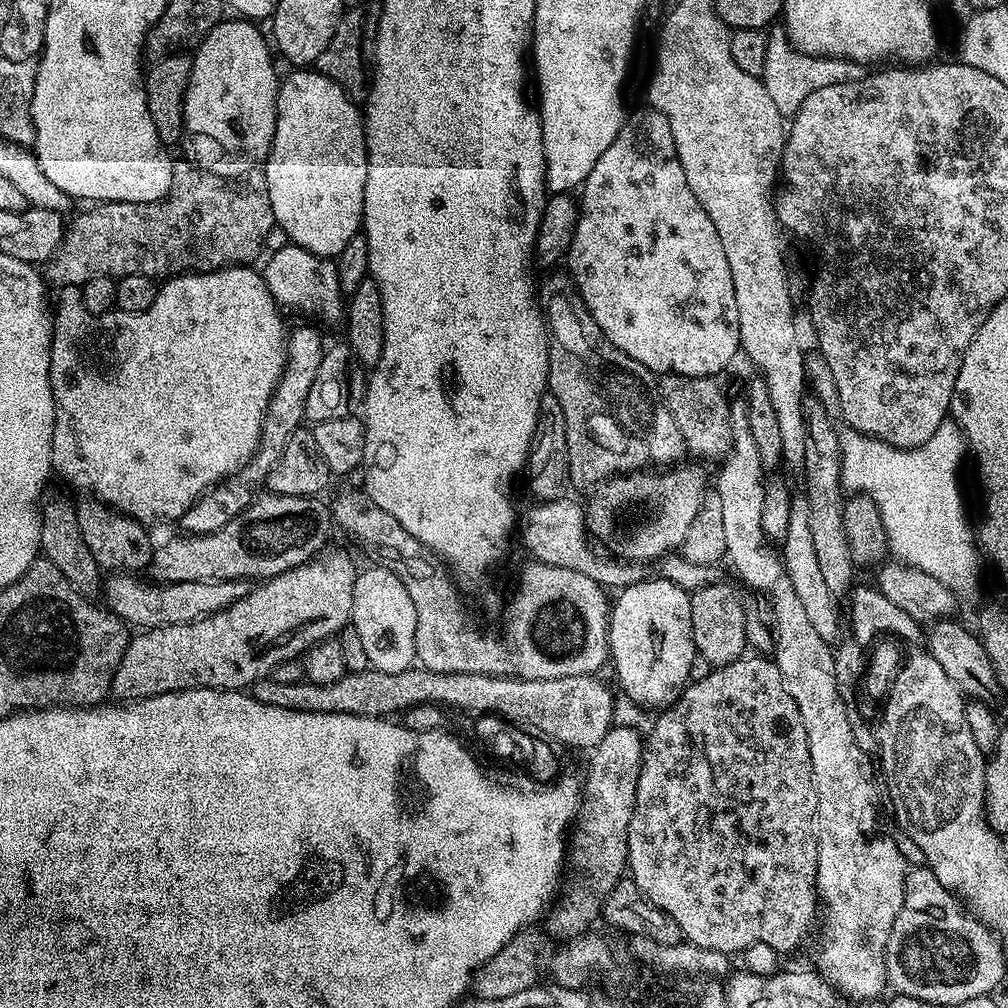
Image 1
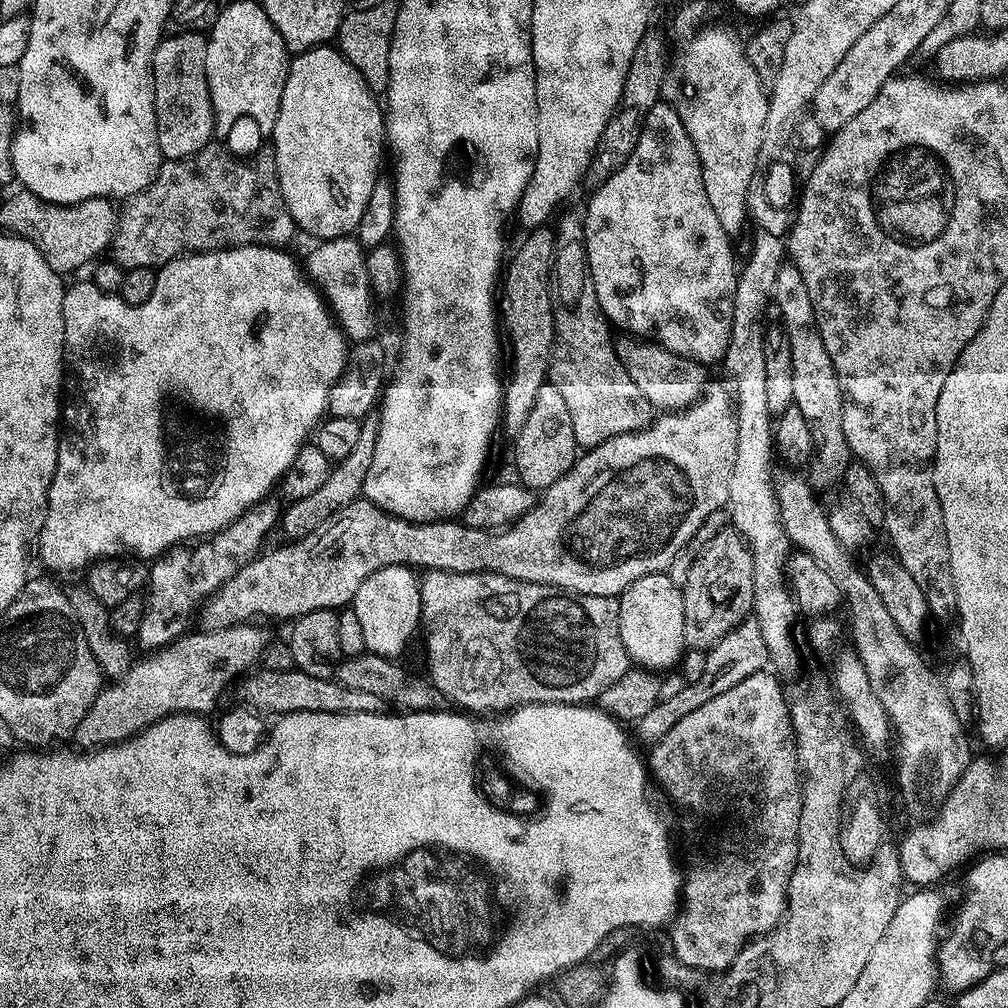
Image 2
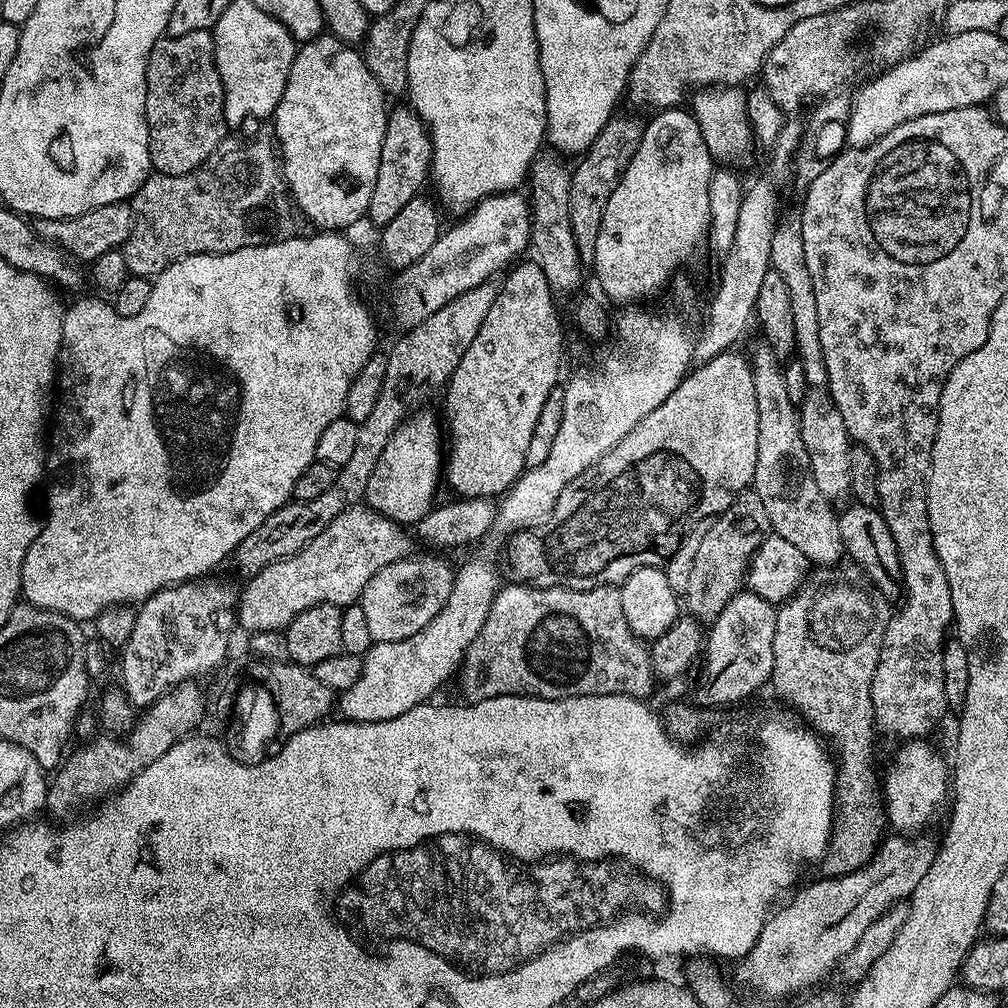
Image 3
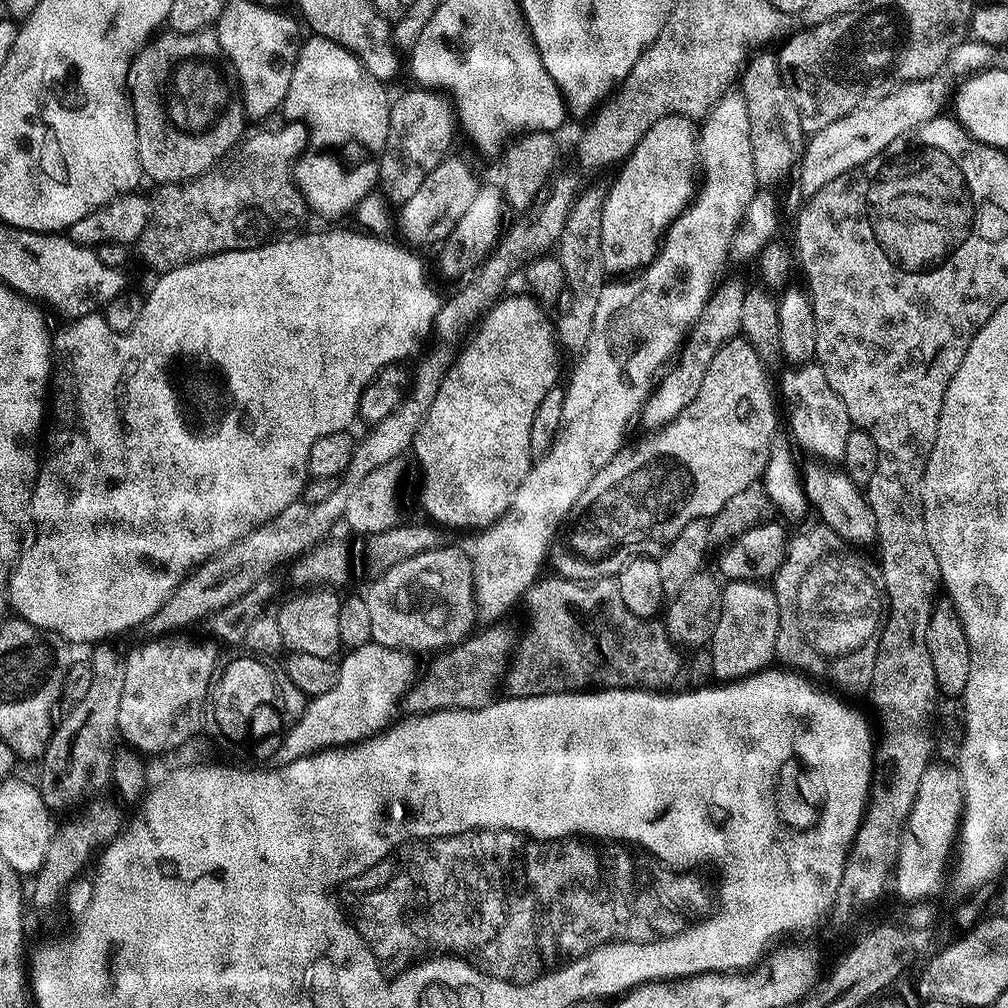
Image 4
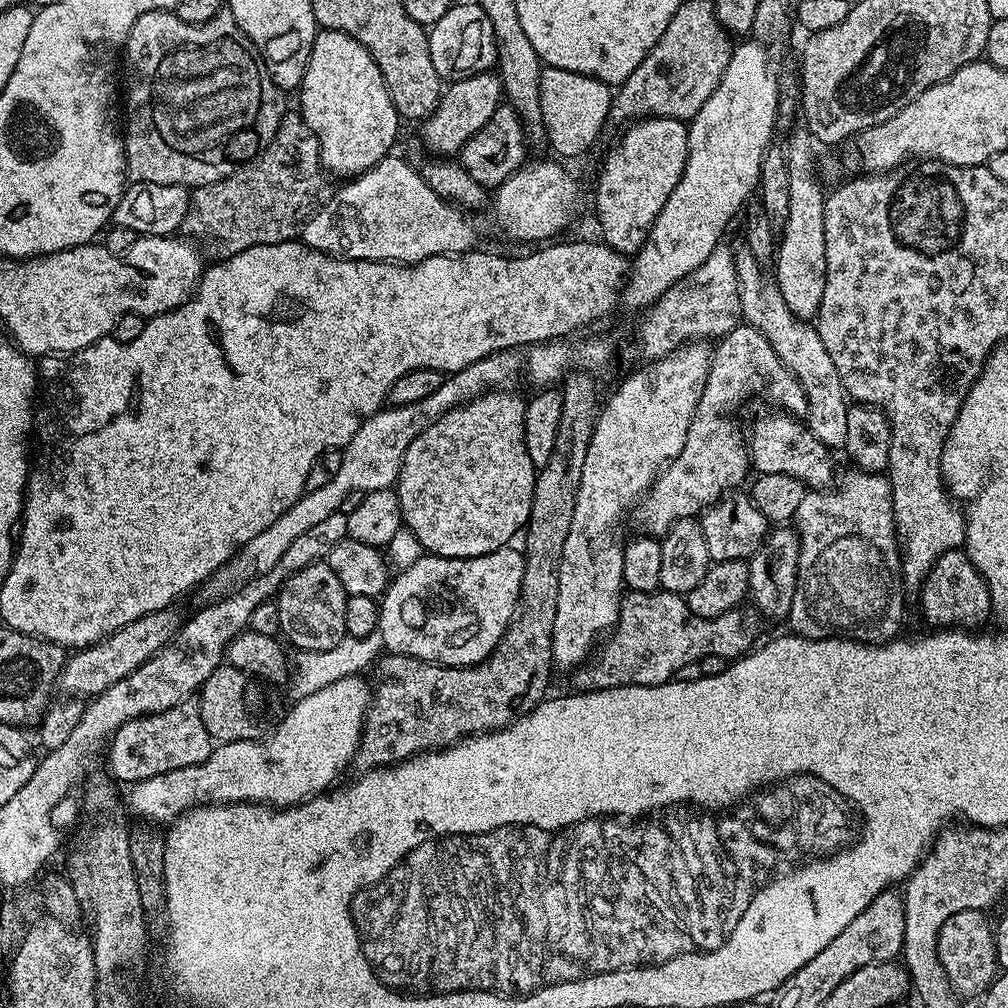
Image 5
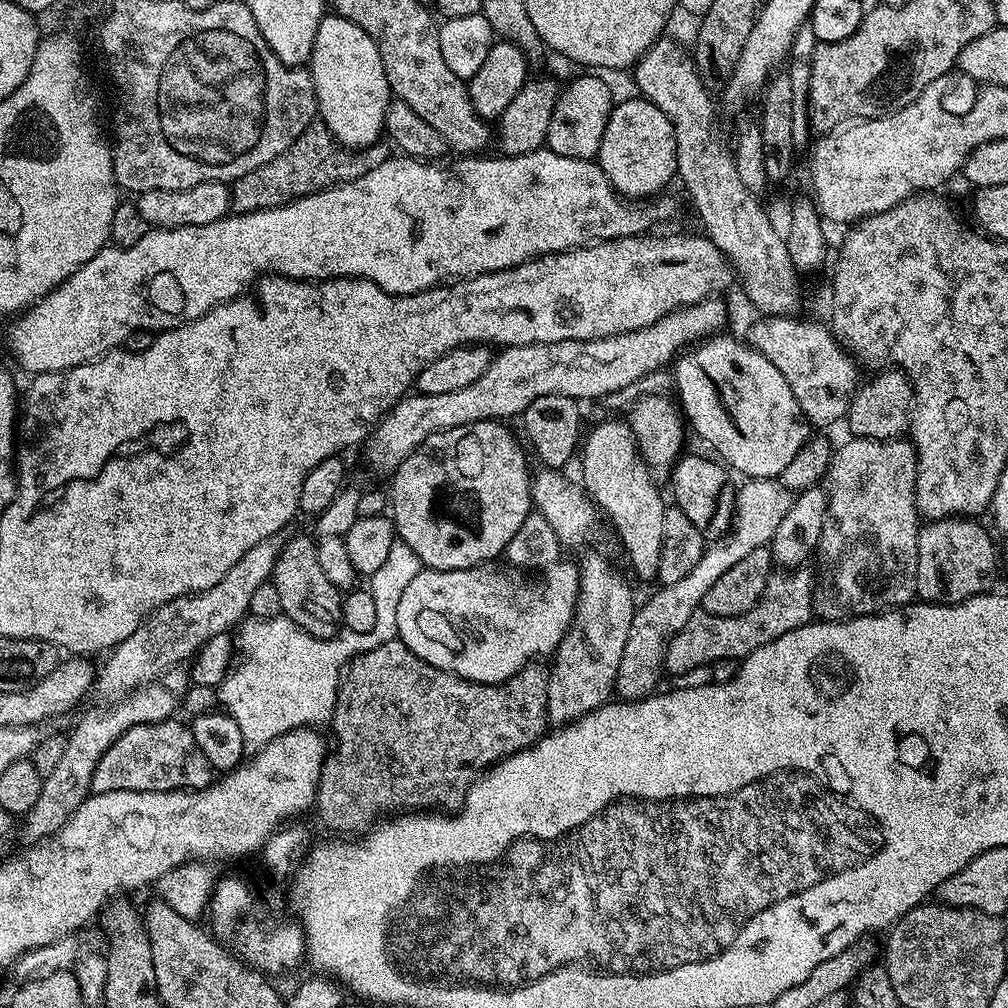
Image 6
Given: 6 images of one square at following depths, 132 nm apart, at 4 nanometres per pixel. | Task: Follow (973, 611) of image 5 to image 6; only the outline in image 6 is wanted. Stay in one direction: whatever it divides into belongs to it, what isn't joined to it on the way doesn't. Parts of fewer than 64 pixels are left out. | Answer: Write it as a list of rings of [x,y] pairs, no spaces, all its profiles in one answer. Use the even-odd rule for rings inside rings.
[[[946,516],[942,520],[925,523],[918,538],[918,578],[916,595],[929,604],[957,604],[966,598],[982,596],[996,585],[996,544],[992,536],[976,518]]]

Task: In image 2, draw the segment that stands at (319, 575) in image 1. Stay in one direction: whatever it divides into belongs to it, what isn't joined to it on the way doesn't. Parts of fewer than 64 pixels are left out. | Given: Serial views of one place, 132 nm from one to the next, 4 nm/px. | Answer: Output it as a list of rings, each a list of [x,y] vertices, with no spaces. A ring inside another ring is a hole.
[[[249,622],[217,632],[189,631],[169,641],[164,648],[145,655],[148,656],[145,660],[137,659],[121,676],[101,688],[98,698],[94,698],[86,718],[82,718],[74,733],[75,740],[80,742],[79,747],[90,750],[95,746],[115,744],[163,716],[178,712],[208,714],[228,684],[235,685],[245,673],[261,663],[270,640],[267,630],[258,625]]]

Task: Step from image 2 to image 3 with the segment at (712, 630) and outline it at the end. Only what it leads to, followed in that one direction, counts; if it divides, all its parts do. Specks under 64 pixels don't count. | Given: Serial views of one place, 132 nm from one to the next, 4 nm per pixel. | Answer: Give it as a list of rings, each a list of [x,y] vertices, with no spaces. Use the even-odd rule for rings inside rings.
[[[753,490],[741,492],[726,511],[712,520],[712,528],[706,530],[706,538],[702,538],[702,546],[698,546],[690,573],[690,586],[686,586],[682,594],[691,615],[701,622],[711,622],[718,618],[718,614],[722,614],[722,610],[726,610],[736,593],[745,587],[749,557],[754,550],[758,550],[769,532],[766,509],[762,499]],[[716,548],[724,556],[716,556]]]

